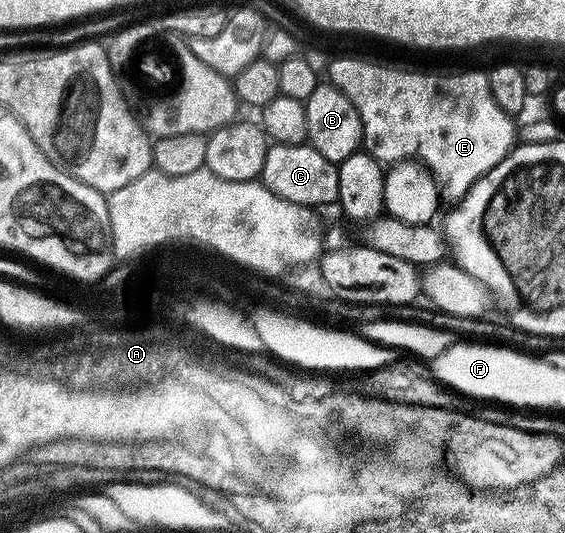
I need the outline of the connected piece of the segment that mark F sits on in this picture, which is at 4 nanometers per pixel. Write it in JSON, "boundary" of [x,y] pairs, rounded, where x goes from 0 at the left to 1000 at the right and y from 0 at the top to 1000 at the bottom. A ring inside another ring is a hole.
{"boundary":[[[832,644],[827,649],[798,649],[784,666],[765,672],[763,700],[768,709],[788,707],[802,722],[834,737],[862,745],[885,745],[899,754],[936,756],[940,745],[913,730],[913,722],[942,717],[947,707],[966,705],[966,685],[956,681],[956,668],[917,659],[908,651],[888,651],[880,644]]]}

